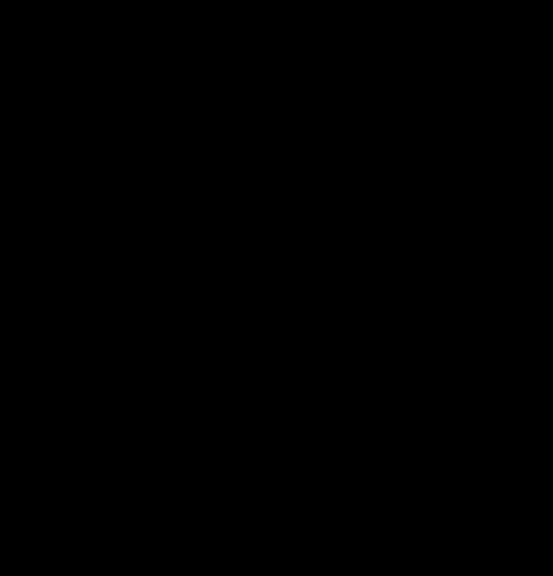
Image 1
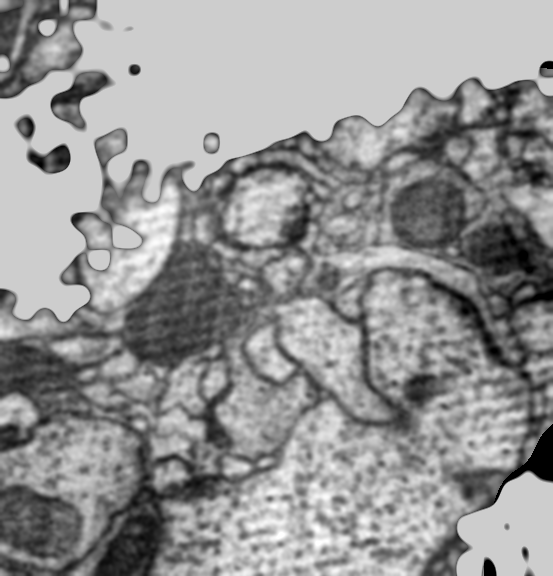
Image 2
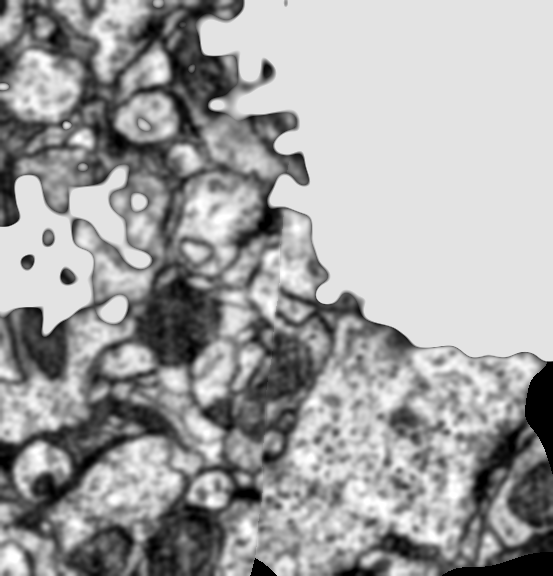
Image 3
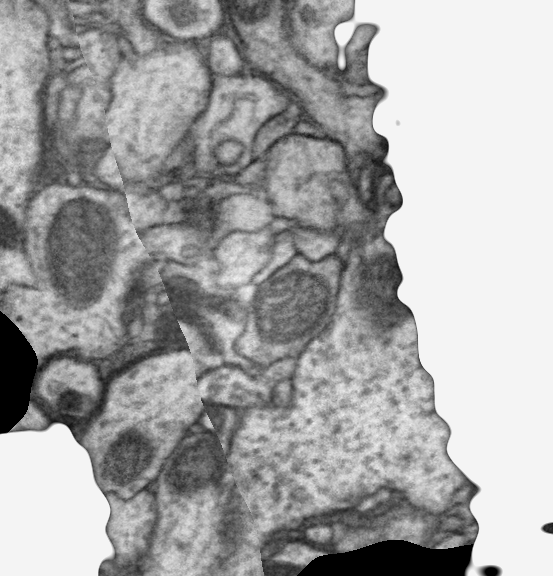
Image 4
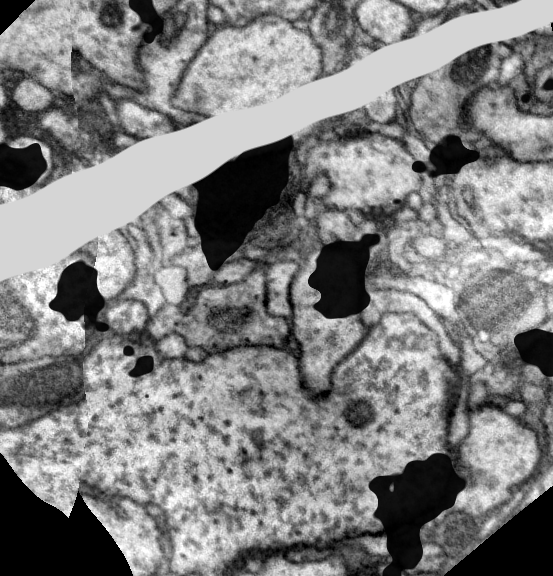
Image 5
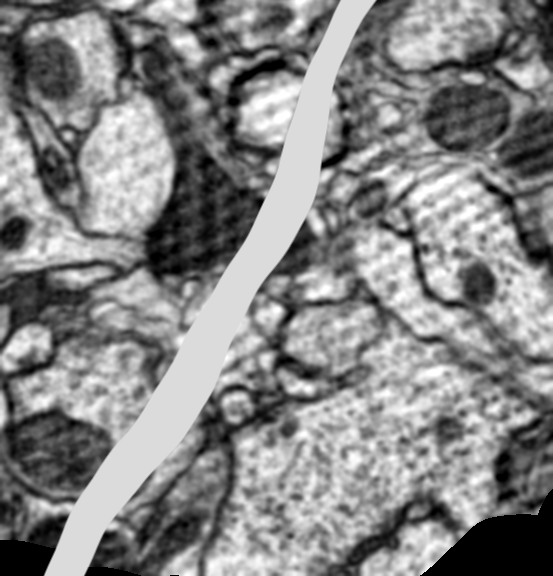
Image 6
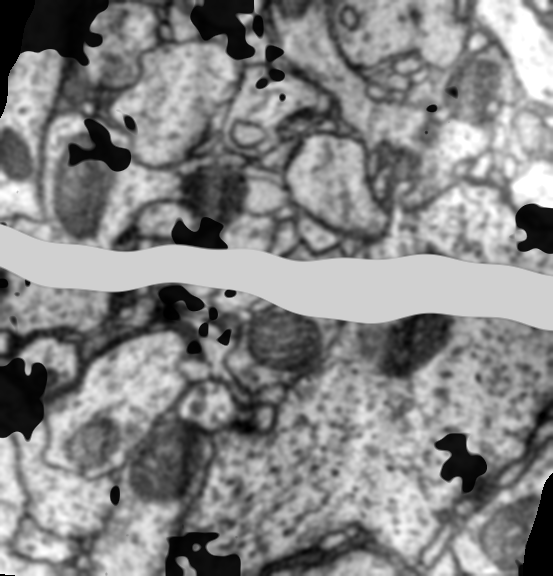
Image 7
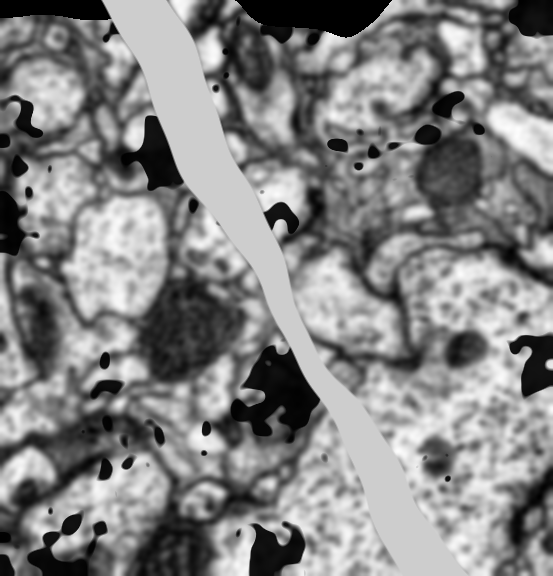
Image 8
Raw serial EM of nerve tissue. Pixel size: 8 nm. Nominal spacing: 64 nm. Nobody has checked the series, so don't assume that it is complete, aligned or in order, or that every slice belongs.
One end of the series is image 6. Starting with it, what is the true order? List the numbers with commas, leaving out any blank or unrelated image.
6, 2, 5, 8, 3, 7, 4

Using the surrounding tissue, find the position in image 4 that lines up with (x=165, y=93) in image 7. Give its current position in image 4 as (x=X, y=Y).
(x=138, y=114)

